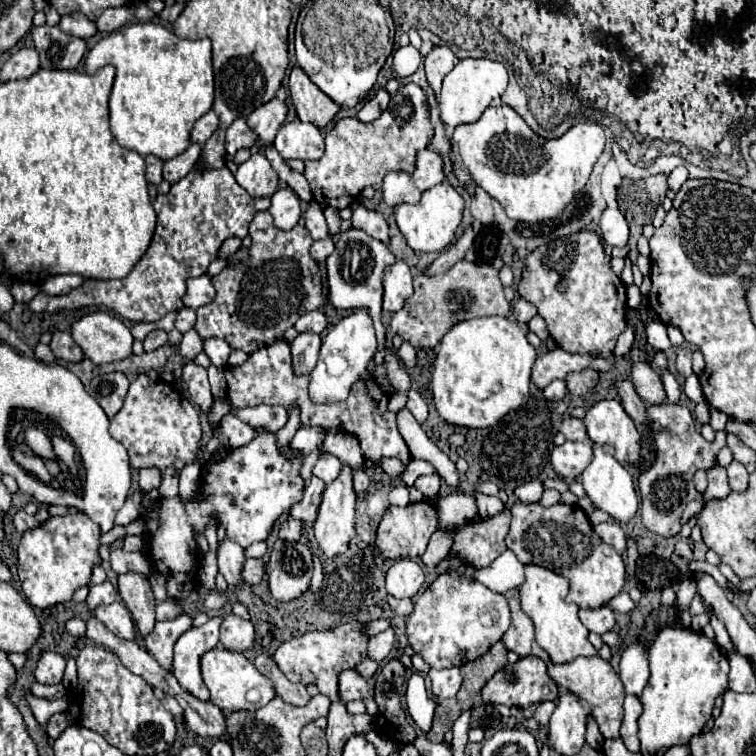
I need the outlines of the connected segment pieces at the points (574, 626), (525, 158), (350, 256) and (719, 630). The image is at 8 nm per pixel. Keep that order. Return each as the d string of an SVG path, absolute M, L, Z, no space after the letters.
M525 565L525 583L519 587L519 591L521 607L535 623L535 639L551 657L551 663L569 663L581 655L597 653L597 649L587 639L587 627L577 617L579 607L565 601L569 593L569 583L565 577L539 565Z
M489 107L477 123L457 125L451 143L457 149L473 181L481 189L485 189L493 199L497 199L511 219L535 223L543 219L557 219L557 215L561 215L561 211L573 201L575 193L579 193L585 187L595 161L603 153L605 131L597 123L577 123L563 137L545 141L539 135L535 135L511 107Z
M349 229L345 233L341 233L335 251L327 257L327 285L329 285L329 303L335 309L361 309L367 307L371 319L375 321L375 331L377 331L377 339L379 339L379 349L375 353L375 371L373 371L373 379L377 379L379 387L385 387L385 393L393 395L395 389L391 387L389 379L387 379L387 371L385 371L385 327L381 325L381 297L383 297L383 271L387 265L395 263L395 255L389 251L387 245L383 245L381 241L373 239L371 235L367 235L365 231L359 229Z
M711 623L711 625L713 625L713 631L715 631L715 643L717 643L717 647L721 647L723 651L735 653L735 647L733 647L733 643L729 639L729 633L727 633L725 625L723 623Z

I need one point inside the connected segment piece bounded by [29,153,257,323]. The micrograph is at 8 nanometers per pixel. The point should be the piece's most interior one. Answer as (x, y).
(193, 220)

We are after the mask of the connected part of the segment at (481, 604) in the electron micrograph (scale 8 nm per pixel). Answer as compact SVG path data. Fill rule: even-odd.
M447 571L439 575L415 601L415 609L407 619L405 637L409 641L409 647L423 657L425 663L429 663L435 669L447 669L447 667L461 667L481 655L485 655L507 631L511 625L511 613L505 595L491 591L489 587L481 585L479 581L465 577L459 571Z

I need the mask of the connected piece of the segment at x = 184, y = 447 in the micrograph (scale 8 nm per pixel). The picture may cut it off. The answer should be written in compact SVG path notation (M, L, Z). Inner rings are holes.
M139 375L125 397L125 405L111 419L109 433L123 443L129 453L131 467L159 467L165 471L169 465L175 465L181 471L187 463L195 461L197 447L201 443L201 423L199 413L189 399L181 397L169 383L161 379L149 379Z

